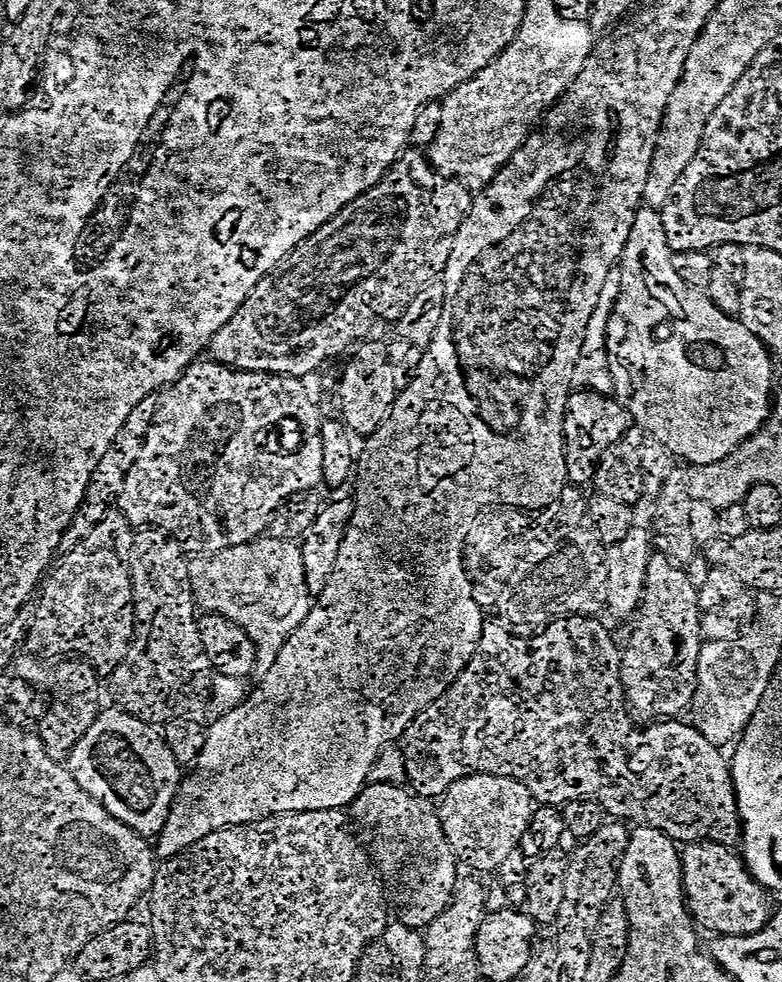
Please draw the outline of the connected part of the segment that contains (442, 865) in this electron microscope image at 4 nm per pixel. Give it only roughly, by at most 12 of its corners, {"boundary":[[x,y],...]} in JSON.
{"boundary":[[372,782],[350,816],[399,923],[452,905],[458,861],[437,805]]}

